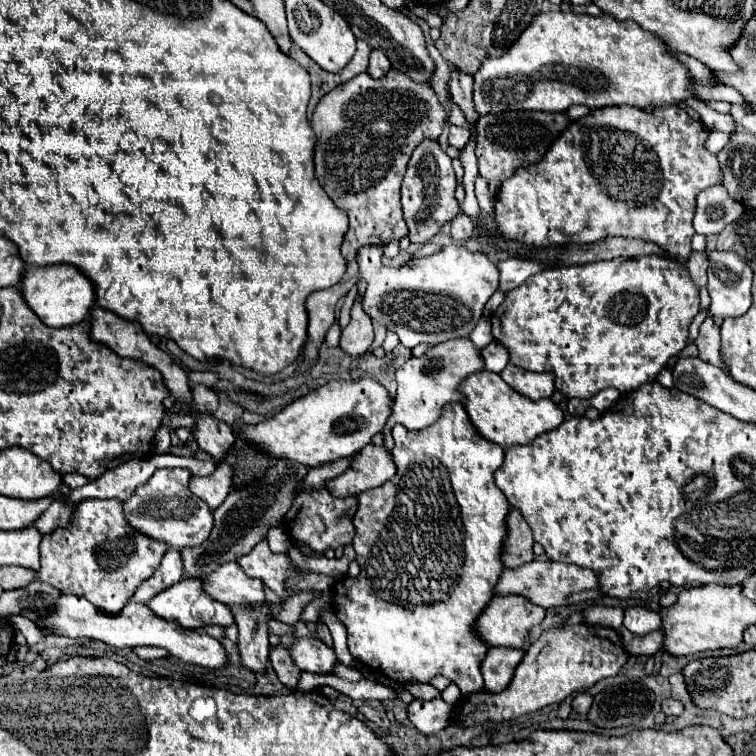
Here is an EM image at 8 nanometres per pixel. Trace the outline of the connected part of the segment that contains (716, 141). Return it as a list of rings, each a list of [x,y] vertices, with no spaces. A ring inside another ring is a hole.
[[[710,131],[710,135],[708,135],[708,139],[706,139],[706,143],[704,143],[704,147],[708,149],[708,153],[718,153],[726,143],[728,143],[728,139],[730,139],[730,135],[728,133],[720,133],[720,131]]]

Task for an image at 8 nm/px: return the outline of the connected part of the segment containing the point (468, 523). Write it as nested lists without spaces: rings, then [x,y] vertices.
[[[460,403],[446,405],[442,417],[426,429],[408,431],[402,425],[396,425],[392,429],[392,437],[394,437],[394,443],[396,443],[394,449],[392,449],[392,457],[394,457],[394,463],[396,463],[398,471],[384,485],[358,495],[360,507],[354,515],[354,525],[356,525],[354,549],[356,549],[356,561],[358,561],[362,571],[360,571],[358,579],[344,577],[342,581],[336,583],[334,609],[338,613],[338,619],[344,623],[346,631],[348,631],[348,649],[350,649],[350,653],[362,665],[378,671],[380,675],[384,675],[384,677],[388,677],[396,683],[414,683],[414,681],[428,683],[434,675],[444,675],[460,687],[464,697],[468,697],[468,695],[474,695],[474,693],[482,691],[484,681],[482,681],[480,665],[482,665],[486,653],[488,653],[488,645],[476,635],[474,625],[476,625],[476,619],[480,617],[480,613],[484,611],[484,607],[492,601],[494,585],[500,579],[500,573],[504,571],[504,563],[500,561],[500,549],[502,549],[504,537],[508,533],[506,515],[510,511],[510,505],[508,505],[506,495],[494,485],[494,471],[504,461],[504,449],[500,445],[496,445],[492,441],[486,441],[484,437],[478,435],[478,431],[468,421],[468,415],[466,415],[466,411]]]

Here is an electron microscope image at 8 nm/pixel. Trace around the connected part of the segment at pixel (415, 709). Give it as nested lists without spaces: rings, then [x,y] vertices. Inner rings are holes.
[[[440,697],[432,701],[414,699],[408,705],[408,721],[426,735],[442,731],[454,721],[454,717],[456,717],[456,707],[448,705]]]

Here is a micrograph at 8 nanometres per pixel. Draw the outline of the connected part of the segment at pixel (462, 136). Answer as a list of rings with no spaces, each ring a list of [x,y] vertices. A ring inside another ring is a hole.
[[[450,125],[450,137],[448,137],[448,143],[456,149],[462,149],[470,139],[470,131],[466,127],[456,127],[456,125]]]

